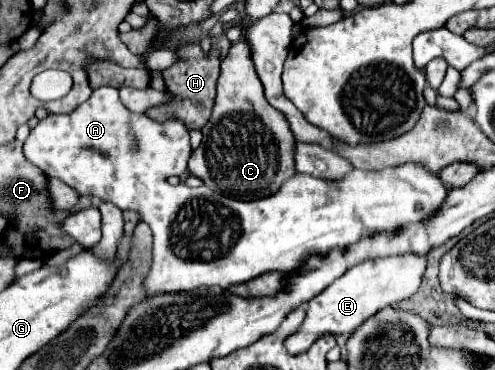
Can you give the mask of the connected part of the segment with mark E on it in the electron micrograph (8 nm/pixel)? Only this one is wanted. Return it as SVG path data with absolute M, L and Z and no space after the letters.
M400 254L400 256L386 256L386 258L374 258L364 260L344 272L338 280L334 280L320 296L314 296L308 302L308 314L302 324L302 328L286 340L286 348L290 354L300 354L308 350L314 340L324 334L338 334L338 332L352 332L356 330L368 316L374 316L386 306L394 306L402 300L408 300L422 282L426 268L426 256L416 254Z

